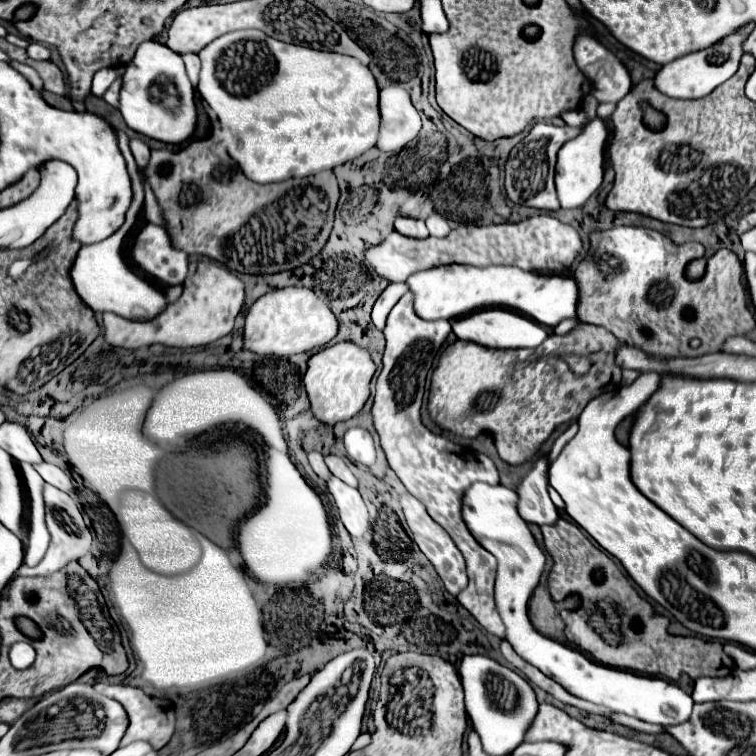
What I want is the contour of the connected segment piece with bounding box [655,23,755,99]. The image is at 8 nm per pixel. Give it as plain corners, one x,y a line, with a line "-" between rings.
747,23
733,35
727,35
727,39
723,39
721,43
715,43
713,47
689,53
685,57
679,57
677,61
663,65
661,71
655,75
657,89
675,99
699,99
699,97
709,95
715,87
719,87
721,83
725,83
729,77
733,77
737,73
737,67
745,53
743,43
753,29
755,29
755,23

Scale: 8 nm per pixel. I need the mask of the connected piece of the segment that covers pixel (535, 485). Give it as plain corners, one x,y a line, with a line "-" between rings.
543,453
531,473
517,487
519,503
517,511
527,523
553,525
559,519
559,511
549,497
549,453

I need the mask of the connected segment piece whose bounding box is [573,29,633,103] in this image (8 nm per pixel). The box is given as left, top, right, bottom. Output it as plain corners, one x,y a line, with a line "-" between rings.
587,29
579,31
573,53
579,69
591,79
599,103
617,103
633,89
627,67

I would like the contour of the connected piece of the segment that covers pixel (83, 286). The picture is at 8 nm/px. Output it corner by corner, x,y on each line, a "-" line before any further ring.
131,179
131,185
133,185
133,201
131,201
129,211
125,215
125,223
113,235
109,235
109,239
103,239
101,243
91,243
91,245
81,247
69,275
71,275
71,281
75,285
77,295
93,311
99,311
99,313
111,311
111,313
117,313
117,315
125,313
123,315
125,319
147,321
147,319
153,319
155,315
159,315
165,309
167,299
165,299
163,291
157,291
151,283
145,281
143,275
135,273
135,269
131,269
131,265
121,255
123,239
131,231
131,227
135,225
135,219
139,215
141,205
143,205
143,181

